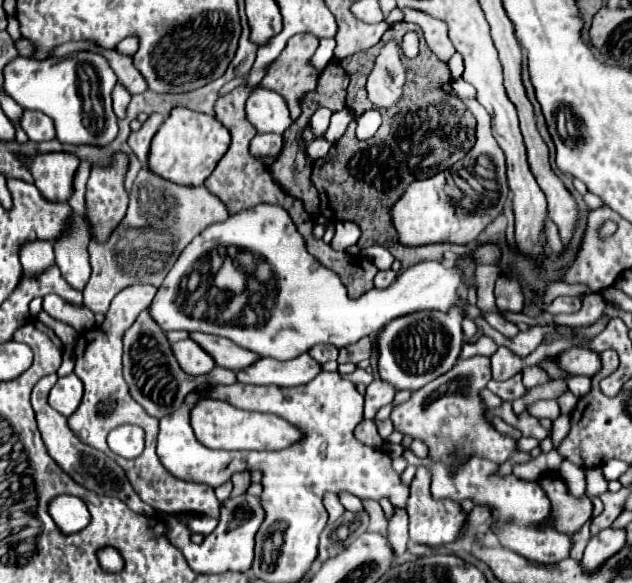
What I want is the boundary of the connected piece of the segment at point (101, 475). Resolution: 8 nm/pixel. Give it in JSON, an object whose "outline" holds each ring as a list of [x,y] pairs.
{"outline":[[[56,373],[46,375],[46,377],[42,377],[42,379],[36,383],[36,387],[34,387],[34,391],[32,391],[32,407],[34,407],[34,411],[36,411],[38,429],[40,429],[40,433],[42,433],[42,439],[44,439],[44,443],[46,443],[46,447],[48,447],[50,457],[60,465],[62,471],[66,471],[70,477],[74,477],[74,479],[76,479],[82,487],[86,487],[88,491],[94,491],[94,493],[98,493],[98,495],[110,495],[110,497],[118,497],[118,499],[122,499],[122,501],[128,501],[128,507],[130,507],[132,511],[152,517],[152,515],[154,515],[154,509],[152,509],[150,505],[146,505],[146,503],[136,495],[136,491],[134,491],[134,487],[130,485],[130,481],[126,479],[126,473],[122,471],[122,467],[120,467],[114,459],[106,457],[104,453],[100,453],[100,451],[84,445],[84,443],[70,431],[68,419],[66,419],[64,415],[60,415],[58,411],[54,411],[54,409],[48,405],[48,393],[50,393],[50,389],[54,387],[56,381],[58,381],[58,375],[56,375]]]}

